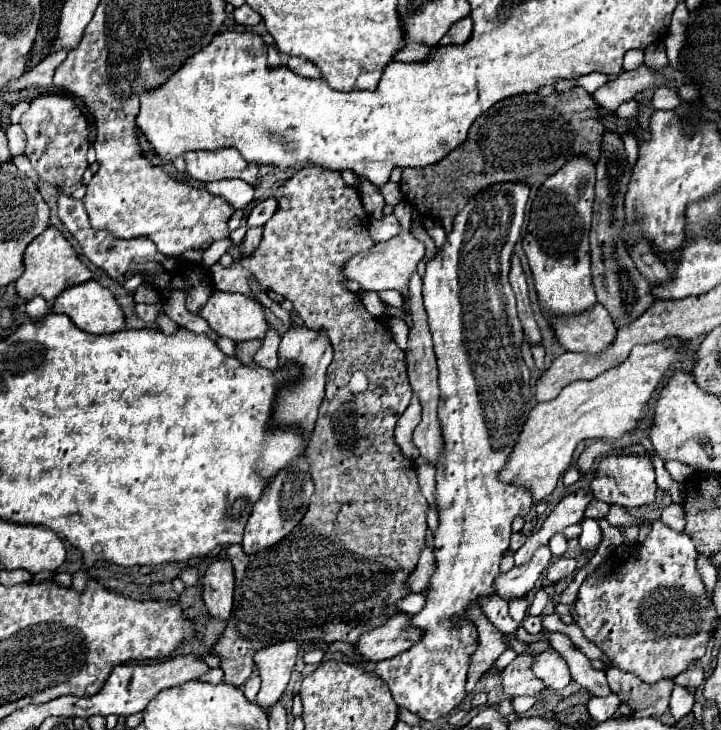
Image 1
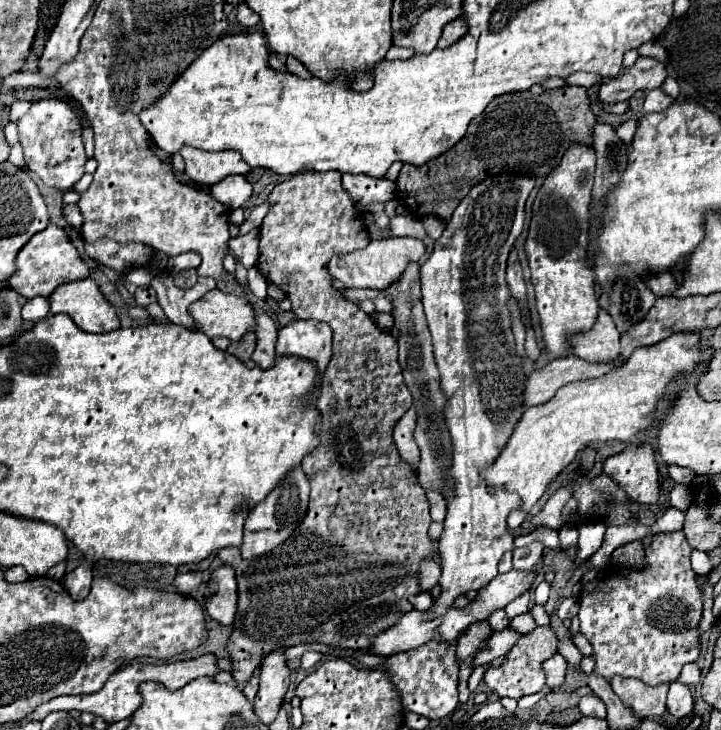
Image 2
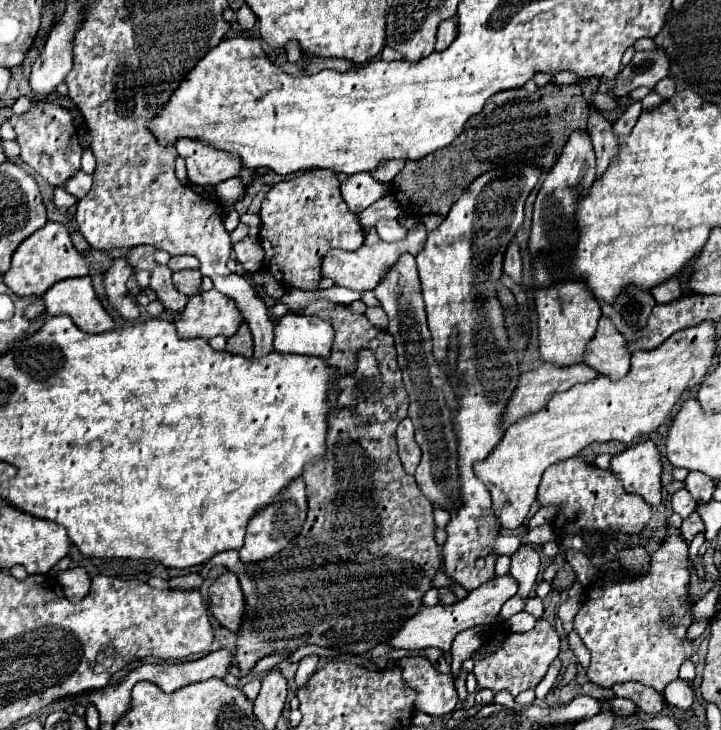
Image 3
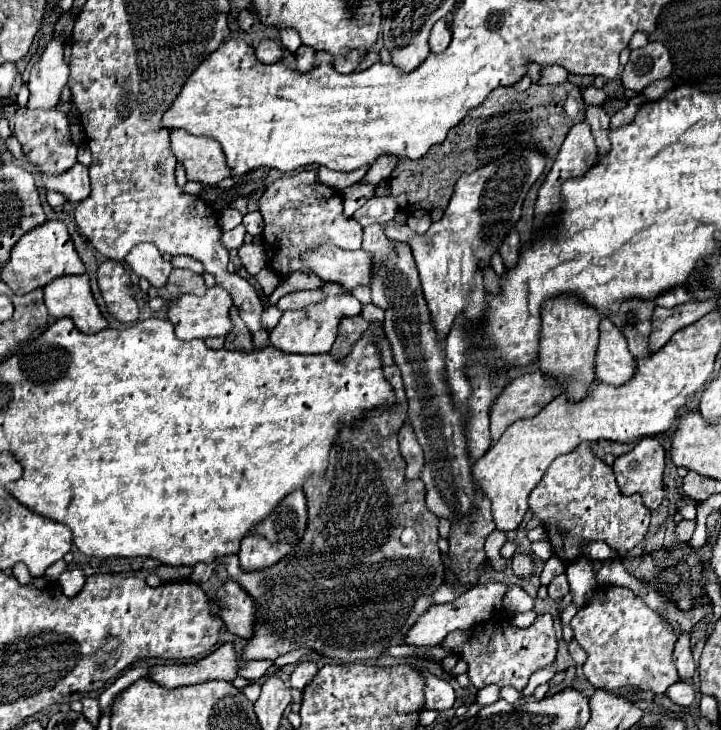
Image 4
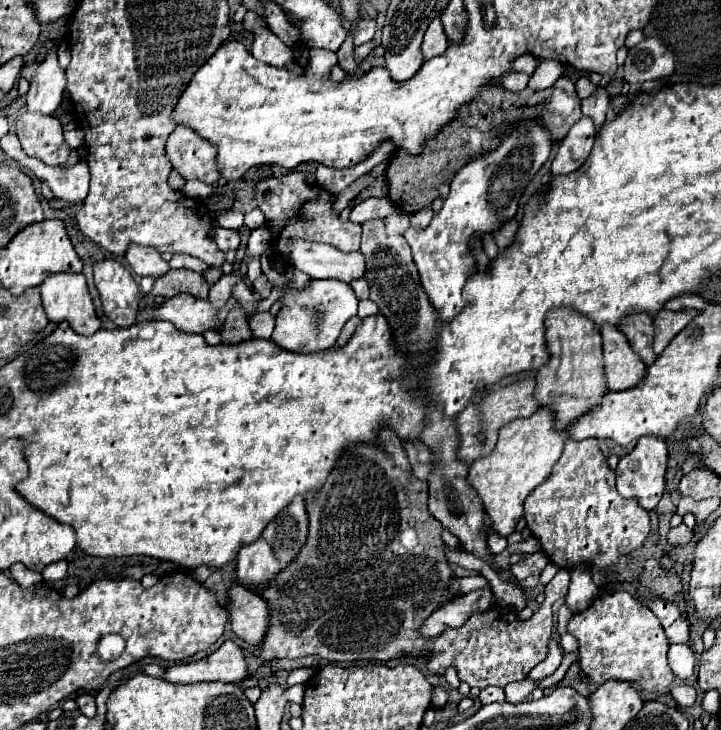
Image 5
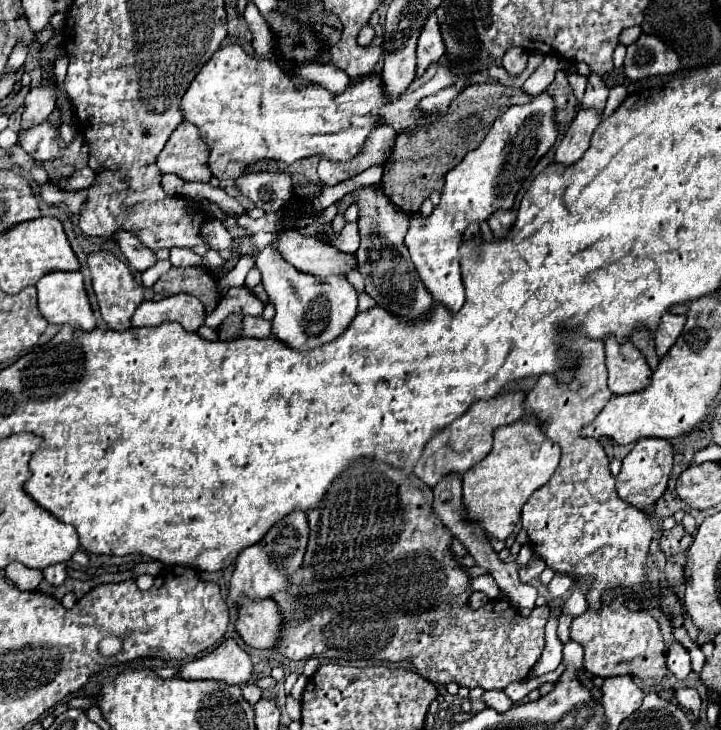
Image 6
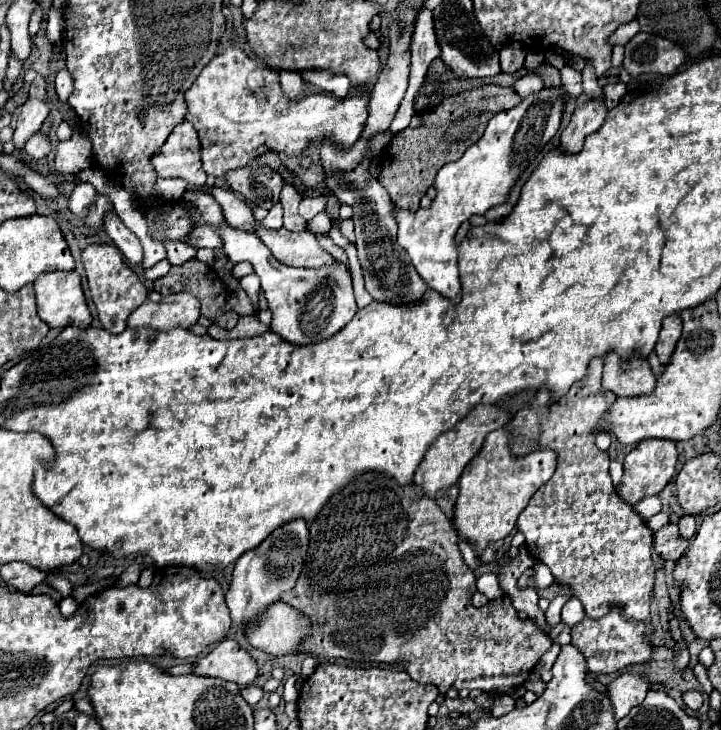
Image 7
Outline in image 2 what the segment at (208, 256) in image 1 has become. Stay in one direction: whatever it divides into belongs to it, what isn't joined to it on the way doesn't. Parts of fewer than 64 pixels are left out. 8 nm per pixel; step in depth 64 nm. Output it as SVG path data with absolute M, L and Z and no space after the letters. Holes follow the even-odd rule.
M252 230L246 236L232 238L228 247L231 252L236 254L238 262L244 268L254 268L256 262L258 262L258 256L260 256L260 250L258 250L258 230Z

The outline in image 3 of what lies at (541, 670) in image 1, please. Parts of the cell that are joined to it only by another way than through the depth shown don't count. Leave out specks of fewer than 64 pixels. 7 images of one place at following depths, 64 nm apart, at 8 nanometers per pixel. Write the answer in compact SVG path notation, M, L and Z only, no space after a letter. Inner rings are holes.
M556 658L554 662L552 662L552 666L548 668L548 672L546 672L546 676L544 676L544 680L536 686L536 698L544 698L554 686L556 686L556 676L558 676L558 670L560 670L560 660Z

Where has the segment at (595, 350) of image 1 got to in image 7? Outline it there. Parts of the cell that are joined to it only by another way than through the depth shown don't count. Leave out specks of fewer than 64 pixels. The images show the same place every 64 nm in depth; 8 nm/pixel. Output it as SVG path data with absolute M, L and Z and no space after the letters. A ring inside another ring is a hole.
M608 354L604 360L602 388L614 392L620 398L648 396L656 388L656 376L652 374L648 360L636 358L636 362L632 360L630 366L622 370L618 366L618 356Z

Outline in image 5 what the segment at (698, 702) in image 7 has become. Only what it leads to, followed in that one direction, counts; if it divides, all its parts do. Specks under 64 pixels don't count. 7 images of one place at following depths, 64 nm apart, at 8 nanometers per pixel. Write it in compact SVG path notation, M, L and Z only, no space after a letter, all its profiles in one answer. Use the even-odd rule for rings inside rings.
M678 684L678 686L674 686L674 688L670 690L670 694L672 694L674 700L678 702L678 706L684 706L684 708L688 708L688 706L692 706L692 704L696 702L696 690L694 690L692 686L688 686L688 684Z

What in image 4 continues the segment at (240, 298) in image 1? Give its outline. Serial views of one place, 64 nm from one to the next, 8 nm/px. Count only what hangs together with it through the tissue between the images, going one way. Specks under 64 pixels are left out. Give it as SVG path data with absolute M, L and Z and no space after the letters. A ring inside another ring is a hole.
M222 286L210 288L204 296L184 294L168 304L168 318L182 340L226 336L230 332L228 310L232 298Z

